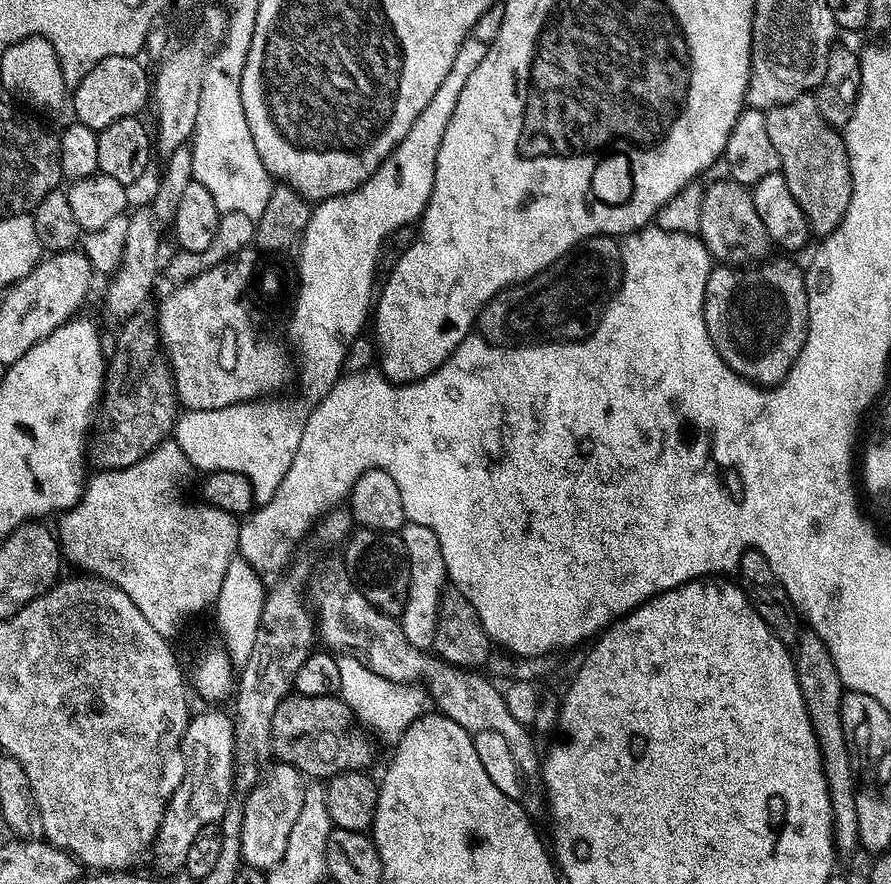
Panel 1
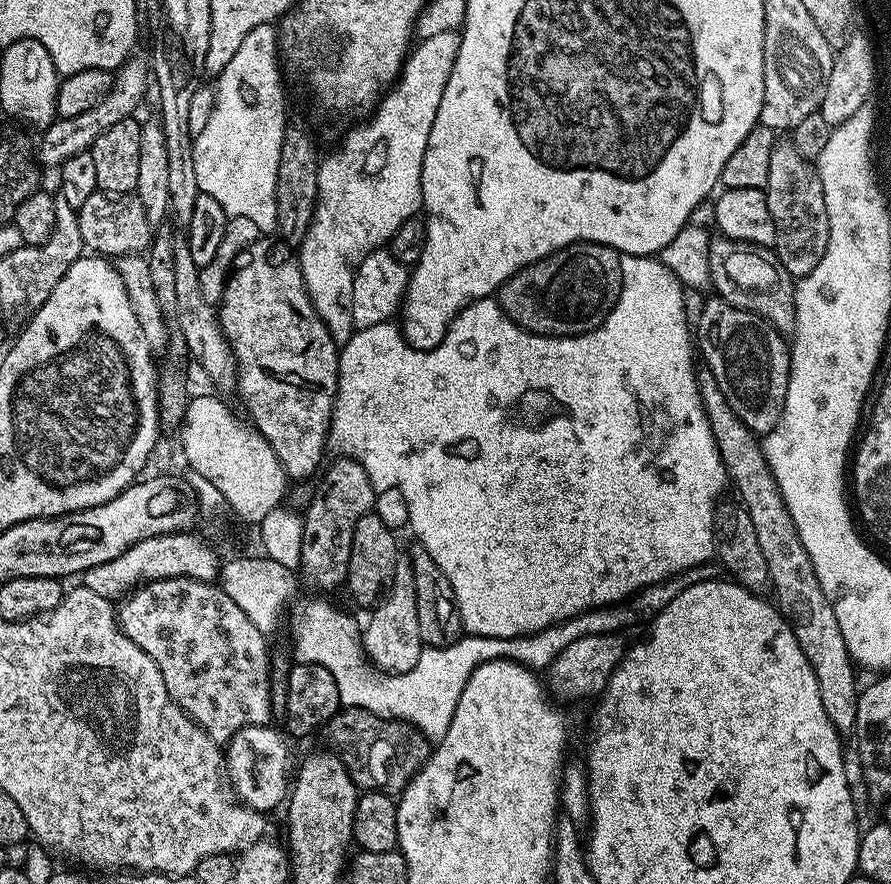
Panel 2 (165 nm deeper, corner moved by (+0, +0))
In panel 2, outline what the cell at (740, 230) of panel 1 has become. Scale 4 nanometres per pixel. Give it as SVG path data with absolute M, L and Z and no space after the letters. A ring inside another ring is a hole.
M717 235L710 239L710 278L711 287L716 288L715 295L727 304L762 317L781 334L795 330L796 284L772 248Z

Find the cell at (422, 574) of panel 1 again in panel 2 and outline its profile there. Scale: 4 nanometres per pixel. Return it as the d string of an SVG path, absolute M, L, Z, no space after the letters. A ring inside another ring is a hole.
M397 559L392 586L388 589L386 598L375 605L371 612L372 617L362 624L365 657L385 674L410 670L418 662L418 654L422 647L418 634L418 612L414 602L411 559Z

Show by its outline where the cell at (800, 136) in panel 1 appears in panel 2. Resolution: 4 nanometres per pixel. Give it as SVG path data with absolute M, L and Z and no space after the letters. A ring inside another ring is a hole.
M778 142L770 154L770 178L764 187L770 218L774 218L776 257L786 266L788 273L799 278L810 274L830 242L830 218L826 214L826 198L820 175L813 161L806 159L791 142Z

